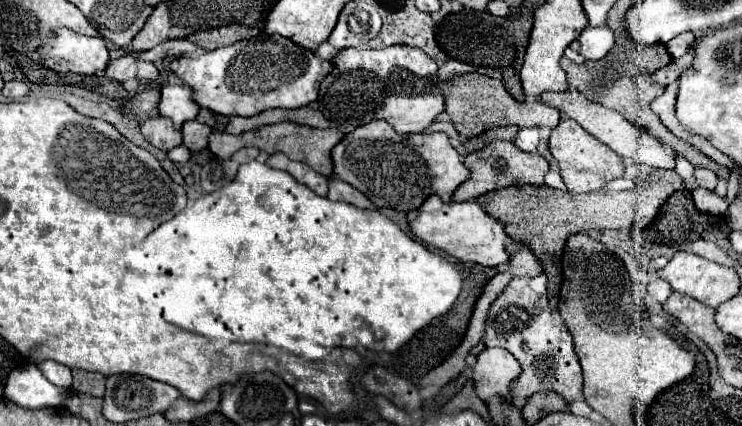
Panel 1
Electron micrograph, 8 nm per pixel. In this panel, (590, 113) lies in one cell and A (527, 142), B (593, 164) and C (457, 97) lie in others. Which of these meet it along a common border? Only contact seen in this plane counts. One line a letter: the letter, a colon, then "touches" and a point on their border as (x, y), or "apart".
A: apart
B: touches (594, 136)
C: touches (550, 106)

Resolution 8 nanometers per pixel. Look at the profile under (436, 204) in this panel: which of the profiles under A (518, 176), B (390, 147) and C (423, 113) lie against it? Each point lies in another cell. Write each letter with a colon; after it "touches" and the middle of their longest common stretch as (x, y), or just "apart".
A: touches (464, 201)
B: touches (429, 197)
C: apart

